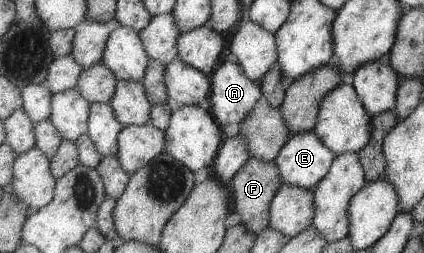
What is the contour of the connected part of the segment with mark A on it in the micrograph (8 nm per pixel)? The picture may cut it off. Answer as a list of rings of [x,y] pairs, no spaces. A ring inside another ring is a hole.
[[[226,61],[219,69],[216,69],[212,73],[212,84],[214,85],[214,92],[211,93],[211,103],[209,103],[208,108],[221,127],[231,125],[231,123],[241,125],[264,96],[262,83],[252,80],[243,69],[243,66],[237,62]]]

